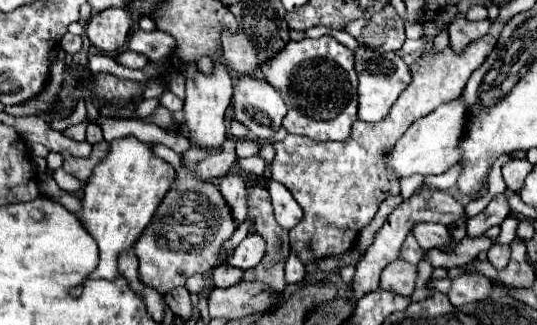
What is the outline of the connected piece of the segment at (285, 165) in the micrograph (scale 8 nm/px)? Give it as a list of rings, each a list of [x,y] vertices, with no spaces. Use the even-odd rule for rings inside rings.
[[[484,35],[476,41],[472,41],[462,53],[456,53],[450,45],[444,51],[434,51],[434,49],[424,51],[422,55],[416,57],[414,65],[410,67],[412,83],[408,85],[408,89],[402,91],[398,101],[392,105],[390,113],[378,123],[356,121],[352,125],[350,137],[344,141],[314,141],[314,139],[304,137],[304,135],[286,135],[284,141],[274,143],[276,157],[272,161],[272,179],[282,183],[294,195],[298,205],[304,209],[302,221],[290,229],[290,247],[292,247],[292,251],[298,253],[298,257],[302,259],[304,265],[326,259],[330,255],[338,257],[338,255],[346,253],[348,249],[352,249],[356,239],[358,239],[358,233],[378,213],[380,203],[392,195],[400,195],[398,179],[392,175],[384,175],[384,171],[380,171],[380,157],[384,155],[384,151],[388,147],[392,147],[392,143],[396,143],[396,139],[400,139],[400,135],[404,135],[404,131],[416,119],[426,117],[428,113],[432,113],[442,103],[450,103],[450,101],[458,99],[462,95],[470,75],[486,61],[486,57],[492,53],[494,47],[496,47],[496,39],[490,35]]]

